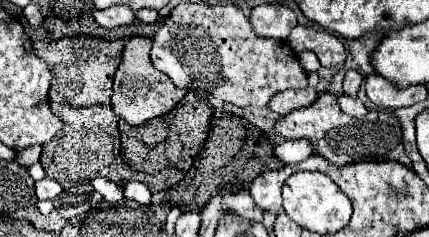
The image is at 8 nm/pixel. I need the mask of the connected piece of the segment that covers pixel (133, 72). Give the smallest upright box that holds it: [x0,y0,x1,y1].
[113,36,185,126]

